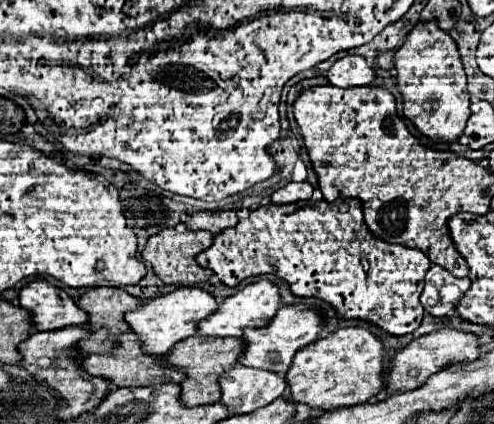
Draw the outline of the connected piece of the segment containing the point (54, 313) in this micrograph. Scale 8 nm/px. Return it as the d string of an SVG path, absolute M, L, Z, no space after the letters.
M33 280L19 292L19 306L29 310L33 326L39 332L59 330L65 326L81 326L87 314L67 296L65 290L51 286L47 280Z

